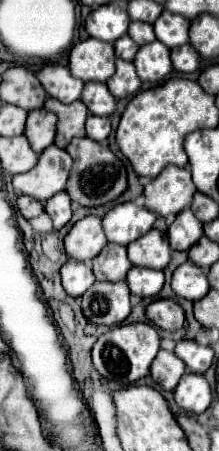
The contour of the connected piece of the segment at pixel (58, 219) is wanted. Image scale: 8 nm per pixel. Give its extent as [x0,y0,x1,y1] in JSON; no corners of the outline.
[46,191,72,229]

